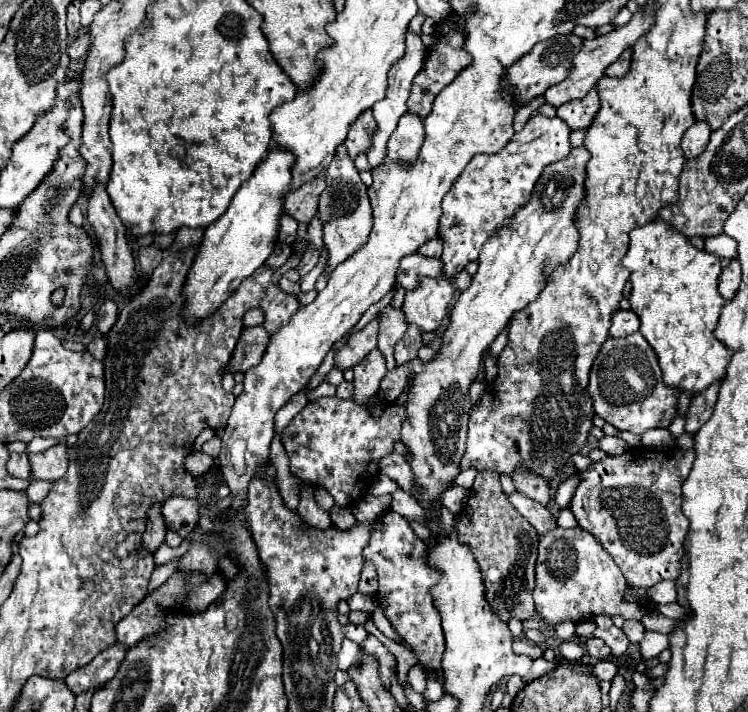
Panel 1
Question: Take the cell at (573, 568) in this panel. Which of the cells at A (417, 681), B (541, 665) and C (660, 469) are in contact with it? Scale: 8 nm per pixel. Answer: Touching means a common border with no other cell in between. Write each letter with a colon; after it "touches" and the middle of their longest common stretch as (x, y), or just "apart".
A: apart
B: apart
C: touches (606, 551)

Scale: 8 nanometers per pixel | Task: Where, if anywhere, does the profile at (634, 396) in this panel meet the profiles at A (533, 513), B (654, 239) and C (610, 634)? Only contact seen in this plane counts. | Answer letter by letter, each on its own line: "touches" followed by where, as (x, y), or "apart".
A: apart
B: touches (659, 363)
C: apart

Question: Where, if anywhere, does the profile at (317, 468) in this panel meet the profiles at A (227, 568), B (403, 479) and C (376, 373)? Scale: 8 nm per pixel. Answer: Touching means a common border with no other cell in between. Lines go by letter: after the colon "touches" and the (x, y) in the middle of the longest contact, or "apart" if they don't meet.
A: apart
B: touches (381, 459)
C: touches (357, 403)

